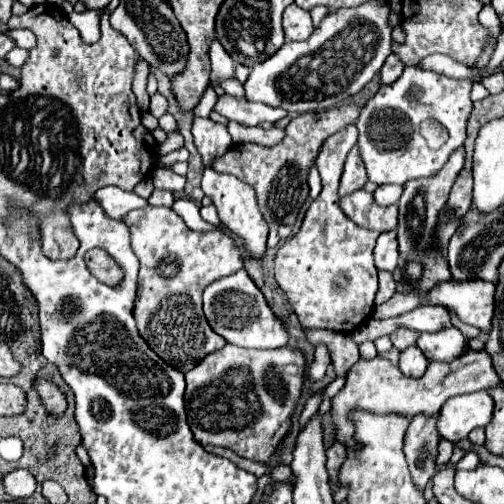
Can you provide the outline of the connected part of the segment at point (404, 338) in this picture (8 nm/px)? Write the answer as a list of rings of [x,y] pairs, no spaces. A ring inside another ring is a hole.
[[[399,329],[399,331],[391,333],[391,341],[393,341],[393,345],[395,345],[399,351],[415,345],[417,337],[419,337],[419,333],[413,331],[413,329]]]

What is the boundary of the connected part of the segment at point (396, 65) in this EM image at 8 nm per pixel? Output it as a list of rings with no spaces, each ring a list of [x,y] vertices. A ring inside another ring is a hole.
[[[389,55],[383,69],[381,69],[381,85],[395,83],[399,79],[399,75],[403,73],[403,69],[405,69],[405,65],[399,61],[399,57]]]

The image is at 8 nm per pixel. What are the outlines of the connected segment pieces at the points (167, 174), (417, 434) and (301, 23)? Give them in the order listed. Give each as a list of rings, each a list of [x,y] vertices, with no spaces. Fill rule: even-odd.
[[[153,169],[151,179],[153,179],[153,185],[157,189],[167,189],[173,193],[183,191],[183,185],[185,185],[185,177],[179,177],[169,169]]]
[[[439,413],[431,417],[423,417],[423,415],[413,417],[405,433],[405,455],[413,481],[419,489],[423,489],[437,471],[435,453],[441,441],[437,431],[437,417]]]
[[[291,3],[283,11],[283,29],[285,29],[285,37],[291,41],[309,39],[309,35],[313,33],[311,15],[305,9],[299,9],[295,3]]]

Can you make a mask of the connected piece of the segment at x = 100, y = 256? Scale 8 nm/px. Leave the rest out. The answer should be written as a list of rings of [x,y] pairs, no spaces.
[[[103,249],[89,251],[85,255],[85,261],[87,261],[87,267],[93,271],[93,275],[99,277],[103,283],[107,283],[107,285],[119,285],[121,283],[124,276],[123,271],[113,261],[113,257],[103,253]]]

